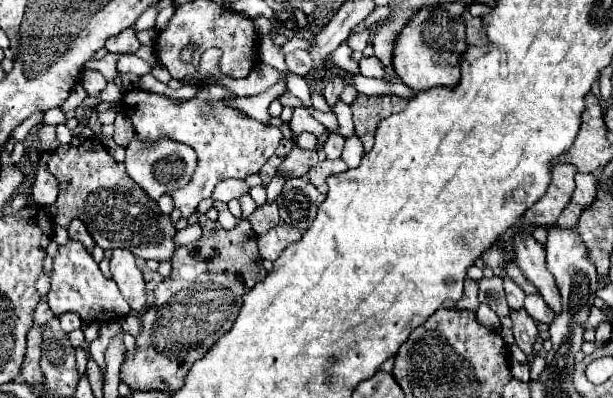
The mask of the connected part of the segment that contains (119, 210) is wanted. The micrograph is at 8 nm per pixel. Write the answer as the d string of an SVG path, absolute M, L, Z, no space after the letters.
M85 139L81 145L63 147L47 161L49 173L59 181L55 223L67 227L71 219L81 219L101 249L129 249L141 259L165 261L173 255L175 223L159 213L159 205L127 175L123 163L117 163L97 139Z

